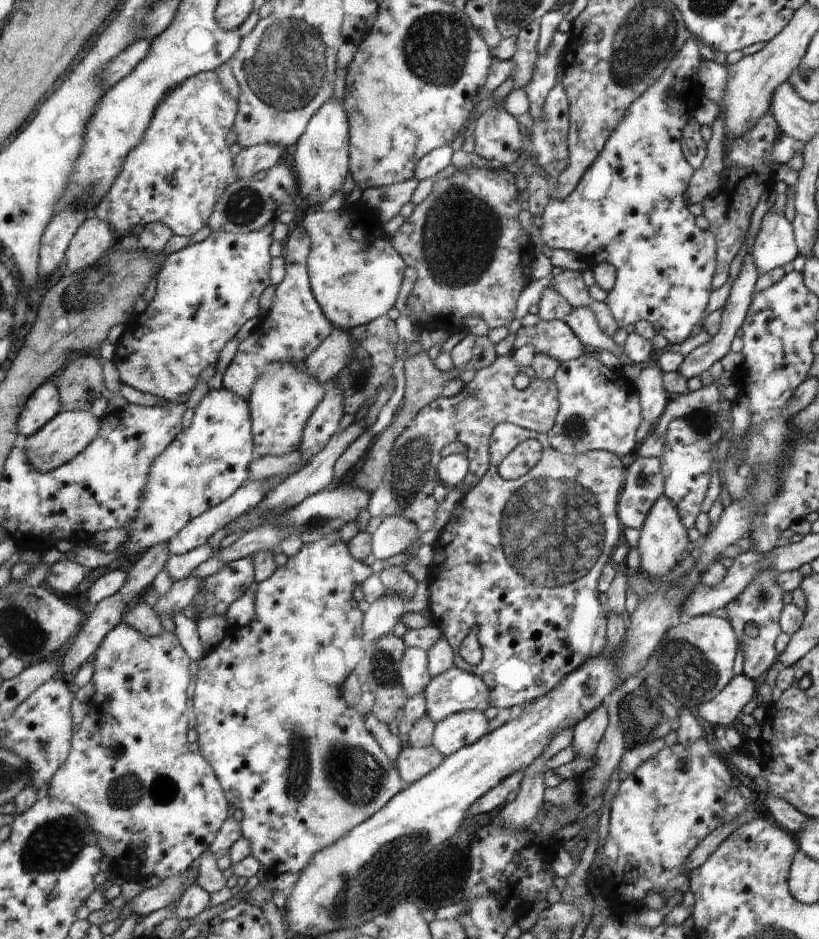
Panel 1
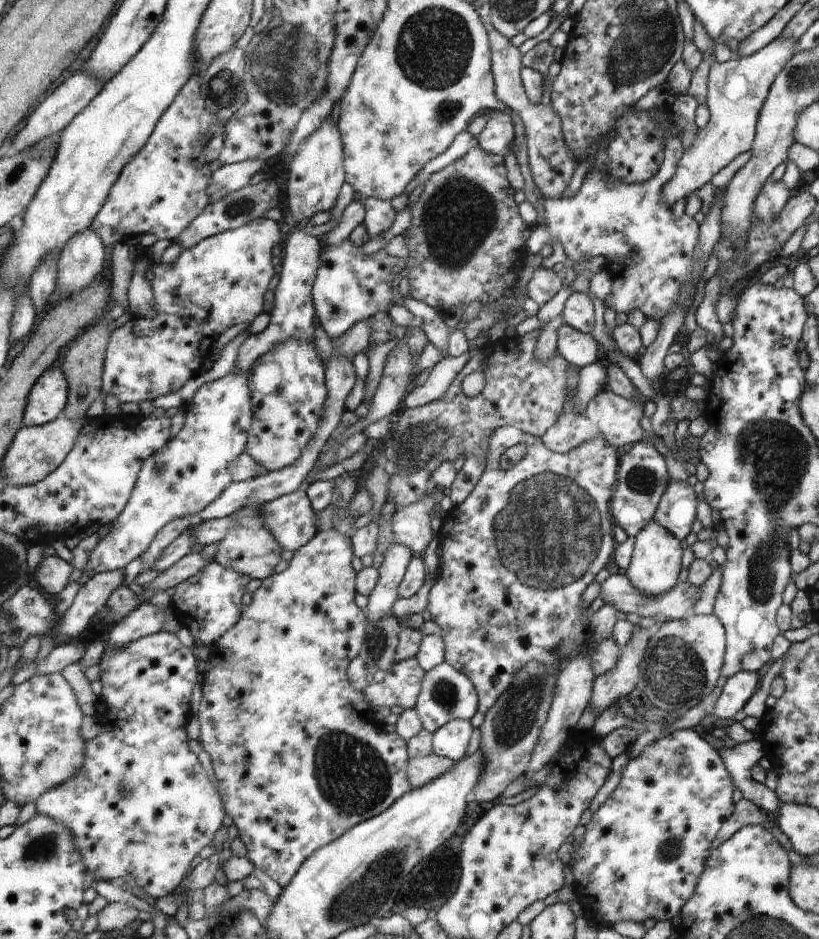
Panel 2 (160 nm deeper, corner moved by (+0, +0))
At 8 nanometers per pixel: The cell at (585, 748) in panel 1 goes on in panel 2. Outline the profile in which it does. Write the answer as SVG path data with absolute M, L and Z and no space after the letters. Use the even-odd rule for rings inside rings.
M635 625L632 637L621 647L621 658L617 661L617 665L608 673L595 677L591 702L598 711L597 718L620 696L634 693L639 689L639 668L650 639L646 629Z

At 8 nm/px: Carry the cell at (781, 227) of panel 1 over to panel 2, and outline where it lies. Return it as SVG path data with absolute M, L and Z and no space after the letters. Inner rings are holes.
M770 178L758 193L754 214L763 221L775 221L775 216L785 207L792 195L792 190L781 180L774 181Z

